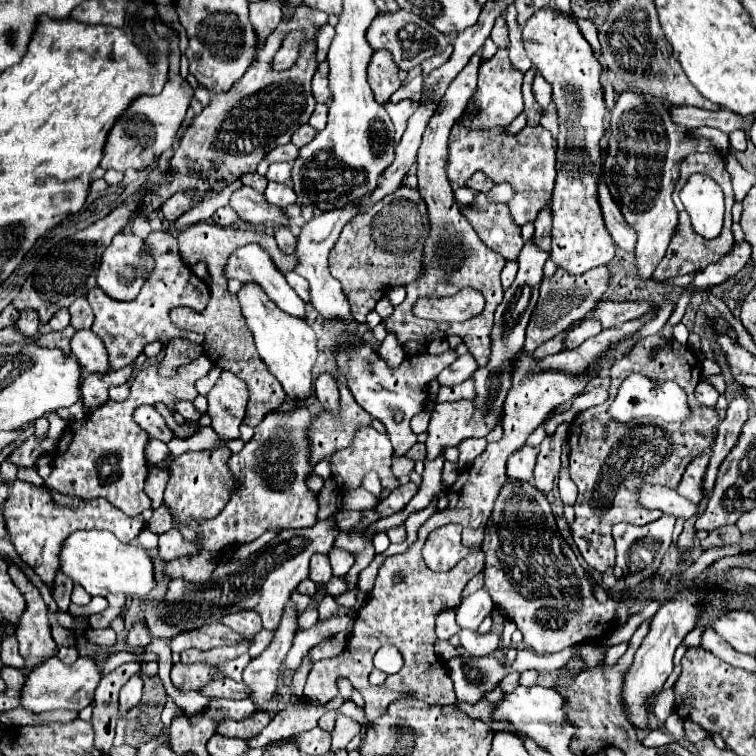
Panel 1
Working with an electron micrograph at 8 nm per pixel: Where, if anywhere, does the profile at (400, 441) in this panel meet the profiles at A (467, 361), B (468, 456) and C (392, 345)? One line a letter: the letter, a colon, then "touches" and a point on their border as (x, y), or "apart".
A: touches (448, 366)
B: apart
C: touches (385, 362)

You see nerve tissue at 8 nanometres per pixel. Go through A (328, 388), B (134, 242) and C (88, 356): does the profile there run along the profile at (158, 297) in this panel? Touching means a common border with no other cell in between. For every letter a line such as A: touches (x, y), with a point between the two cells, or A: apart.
A: apart
B: touches (123, 301)
C: touches (105, 347)

